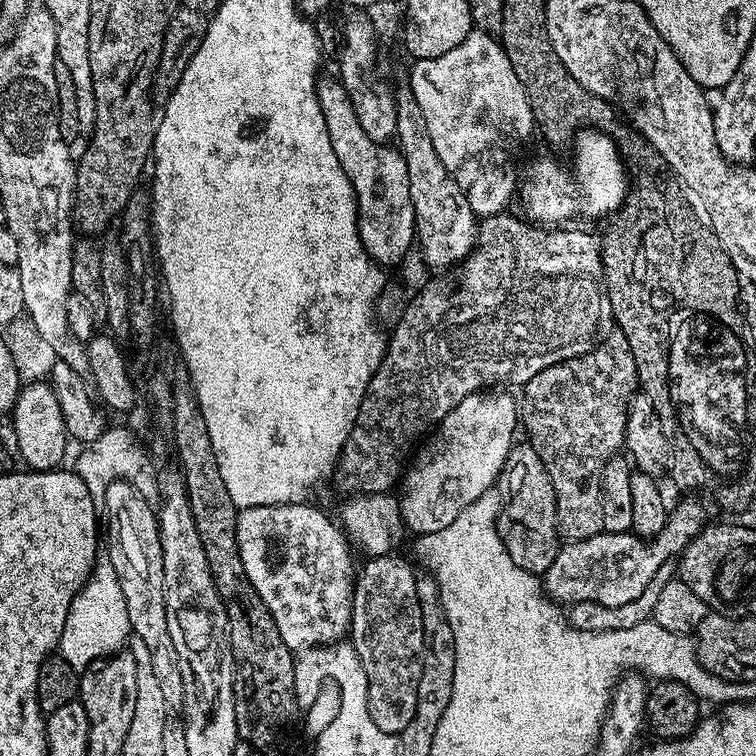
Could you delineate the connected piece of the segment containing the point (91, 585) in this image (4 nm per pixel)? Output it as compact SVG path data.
M101 563L89 576L66 614L58 654L72 668L83 670L105 654L119 653L127 645L129 635L126 598L122 598L122 588L112 565Z

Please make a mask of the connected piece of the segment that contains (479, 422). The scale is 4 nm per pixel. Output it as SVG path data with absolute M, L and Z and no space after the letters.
M496 389L481 390L464 398L437 425L432 444L428 444L426 450L419 450L411 472L401 477L398 488L401 523L412 532L411 535L425 536L445 529L467 505L472 505L482 493L489 491L499 472L501 475L505 469L509 450L516 438L514 432L520 422L519 407L515 398L513 400L508 393Z

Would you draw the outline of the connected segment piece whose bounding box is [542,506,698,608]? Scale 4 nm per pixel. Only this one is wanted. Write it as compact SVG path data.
M687 506L671 509L672 517L669 515L664 521L664 528L654 537L651 543L645 542L639 535L631 531L626 532L599 532L594 538L585 540L574 540L565 543L557 551L554 562L551 564L552 576L542 576L542 580L552 580L552 590L548 596L556 592L552 597L553 601L566 602L565 605L573 604L601 604L602 606L626 606L626 602L634 602L642 590L652 583L656 576L656 571L666 563L669 563L675 552L683 553L689 547L690 541L698 534L697 516L693 512L688 512Z

